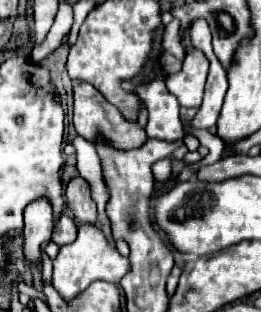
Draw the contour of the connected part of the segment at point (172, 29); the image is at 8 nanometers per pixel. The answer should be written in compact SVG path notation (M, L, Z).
M172 20L164 28L164 40L162 40L162 44L164 44L164 50L166 52L174 54L178 60L184 60L186 52L184 52L182 44L180 44L180 22L178 20Z

